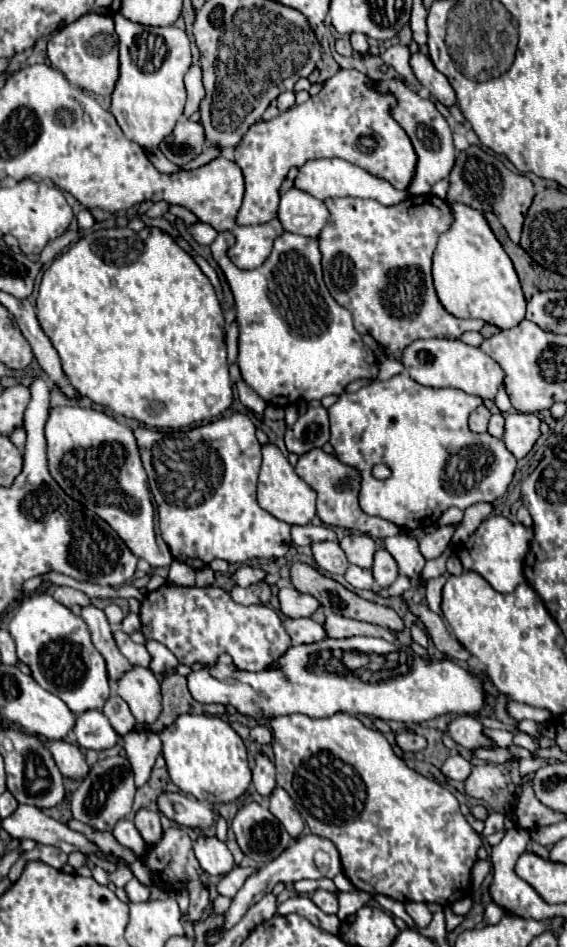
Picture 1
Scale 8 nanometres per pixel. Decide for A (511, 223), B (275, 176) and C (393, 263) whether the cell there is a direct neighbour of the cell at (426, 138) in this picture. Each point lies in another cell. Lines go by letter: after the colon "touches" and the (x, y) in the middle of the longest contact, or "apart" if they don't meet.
A: touches (453, 164)
B: touches (401, 127)
C: touches (419, 195)

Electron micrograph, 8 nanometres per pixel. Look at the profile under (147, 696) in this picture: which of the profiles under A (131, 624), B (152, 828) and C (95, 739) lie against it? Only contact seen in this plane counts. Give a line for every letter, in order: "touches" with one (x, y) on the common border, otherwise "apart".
A: apart
B: apart
C: apart

